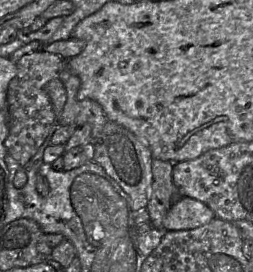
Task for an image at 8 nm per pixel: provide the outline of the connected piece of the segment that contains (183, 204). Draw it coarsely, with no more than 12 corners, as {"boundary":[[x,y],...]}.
{"boundary":[[182,197],[172,204],[163,230],[191,230],[214,213],[202,202]]}

